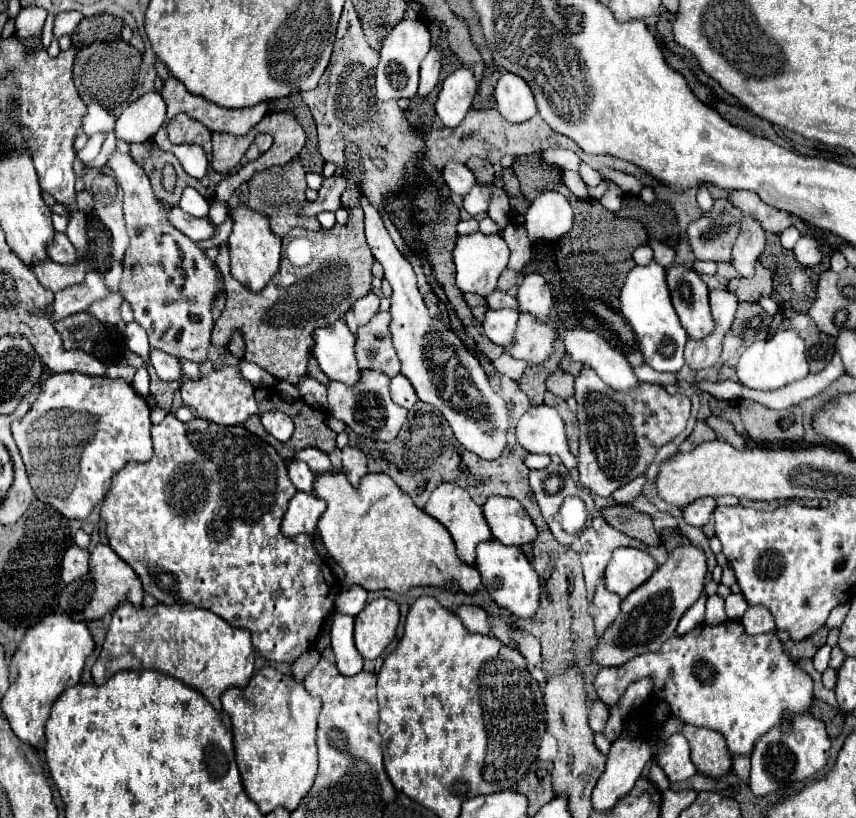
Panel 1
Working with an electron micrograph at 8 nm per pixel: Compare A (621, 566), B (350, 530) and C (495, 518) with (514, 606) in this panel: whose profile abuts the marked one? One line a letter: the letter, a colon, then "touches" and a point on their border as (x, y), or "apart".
A: apart
B: touches (480, 576)
C: touches (505, 544)

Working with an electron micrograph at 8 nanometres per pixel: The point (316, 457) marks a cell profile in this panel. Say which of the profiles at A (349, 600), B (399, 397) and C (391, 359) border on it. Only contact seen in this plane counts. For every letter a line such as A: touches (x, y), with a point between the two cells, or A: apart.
A: apart
B: apart
C: apart

